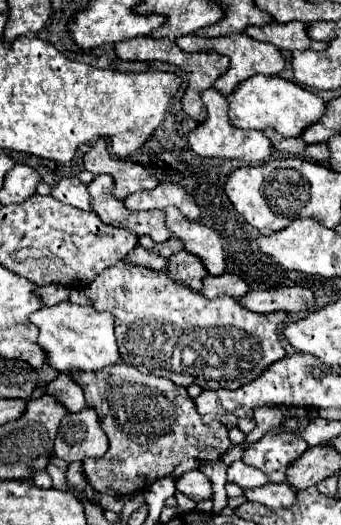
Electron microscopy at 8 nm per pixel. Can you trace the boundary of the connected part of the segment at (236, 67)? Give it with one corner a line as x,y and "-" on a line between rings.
187,34
187,36
177,38
175,42
183,52
217,52
217,54
231,58
231,66
229,66
227,74
223,74
215,82
215,88
219,92
223,92
225,96
229,96
243,80
247,80
255,74
269,76
269,74
279,74
285,68
285,58
279,48
273,48
273,44
263,44
259,40
253,40
247,34
233,34
233,36
219,36
219,38
201,38
195,34

